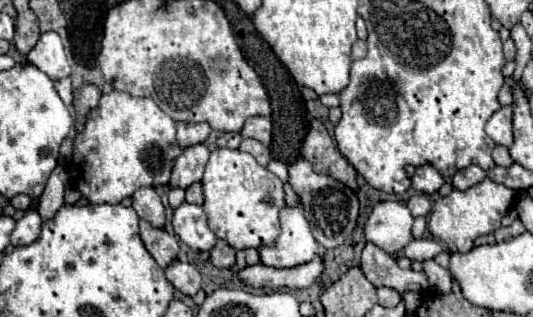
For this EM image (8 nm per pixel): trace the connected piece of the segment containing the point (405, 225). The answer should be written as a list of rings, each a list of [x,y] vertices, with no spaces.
[[[380,202],[366,222],[366,240],[396,258],[398,252],[414,240],[412,220],[414,218],[404,202]]]

